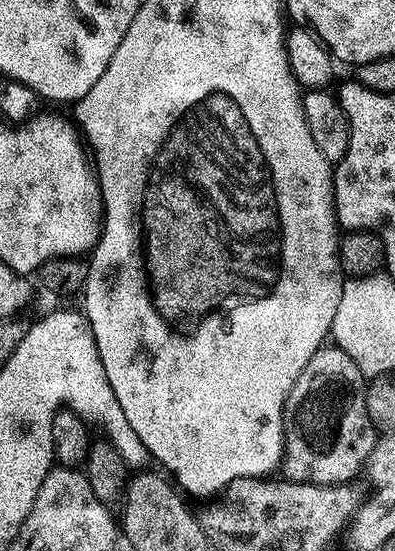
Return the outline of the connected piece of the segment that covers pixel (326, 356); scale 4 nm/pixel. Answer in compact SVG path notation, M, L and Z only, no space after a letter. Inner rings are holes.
M337 346L319 348L306 362L306 370L298 374L288 395L286 405L290 417L290 427L284 442L284 458L282 472L294 484L347 484L355 481L356 475L367 465L378 439L378 430L372 424L370 414L366 410L366 377L362 370L354 364L354 359Z

